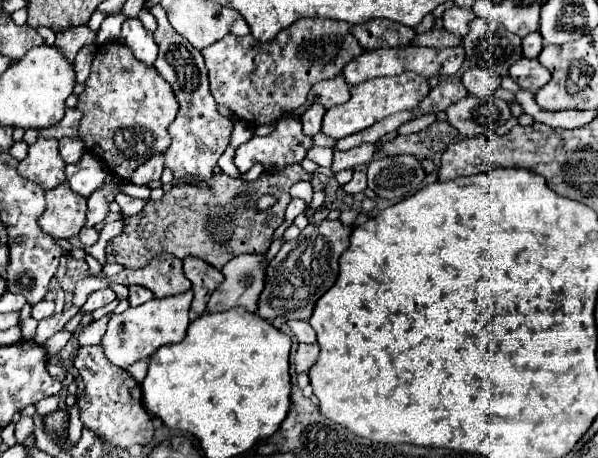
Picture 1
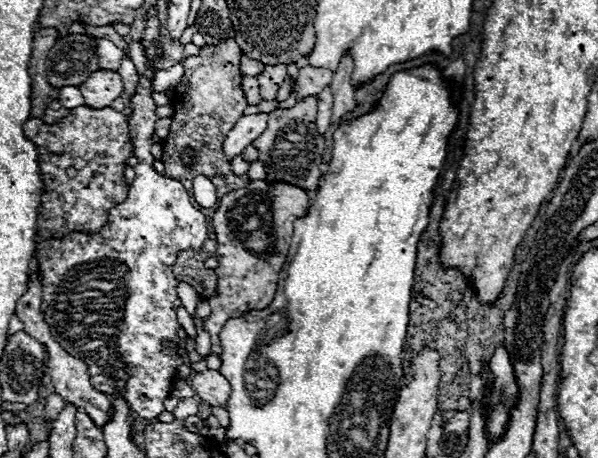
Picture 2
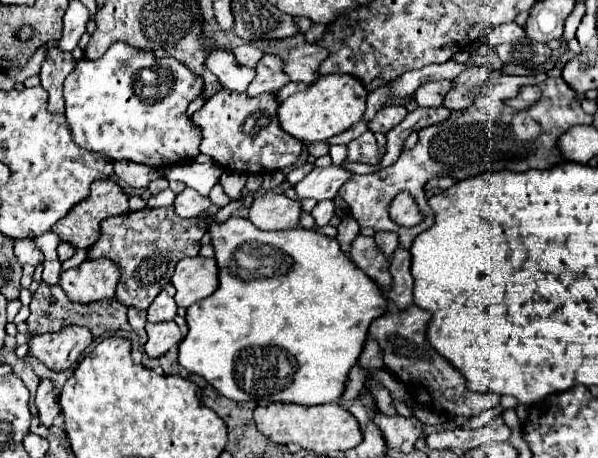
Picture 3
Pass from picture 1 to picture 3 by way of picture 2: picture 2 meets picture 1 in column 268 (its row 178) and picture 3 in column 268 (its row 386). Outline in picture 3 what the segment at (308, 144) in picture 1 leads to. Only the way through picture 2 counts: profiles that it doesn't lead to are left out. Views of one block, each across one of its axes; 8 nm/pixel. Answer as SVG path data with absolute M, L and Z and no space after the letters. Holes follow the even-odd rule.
M230 90L216 92L192 116L194 124L202 128L200 152L208 154L222 168L242 174L264 174L292 166L302 152L302 142L292 138L278 126L276 108L278 100L272 94L260 94L250 98L244 92L242 94L234 94Z

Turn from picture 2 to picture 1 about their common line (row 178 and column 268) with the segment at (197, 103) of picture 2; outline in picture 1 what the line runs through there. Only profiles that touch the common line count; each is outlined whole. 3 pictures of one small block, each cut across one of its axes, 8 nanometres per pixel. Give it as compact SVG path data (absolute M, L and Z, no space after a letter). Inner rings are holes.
M294 164L278 174L262 174L254 182L244 182L220 172L198 186L178 184L170 192L164 192L160 200L146 200L142 208L144 212L122 216L124 230L108 242L106 260L136 270L146 266L154 254L170 252L180 260L186 256L200 258L220 270L238 254L264 254L272 244L274 230L284 222L290 188L300 180L310 182L312 174L308 174L300 164ZM264 194L276 196L278 202L266 212L256 212L256 200ZM238 196L248 198L246 206L238 204Z

